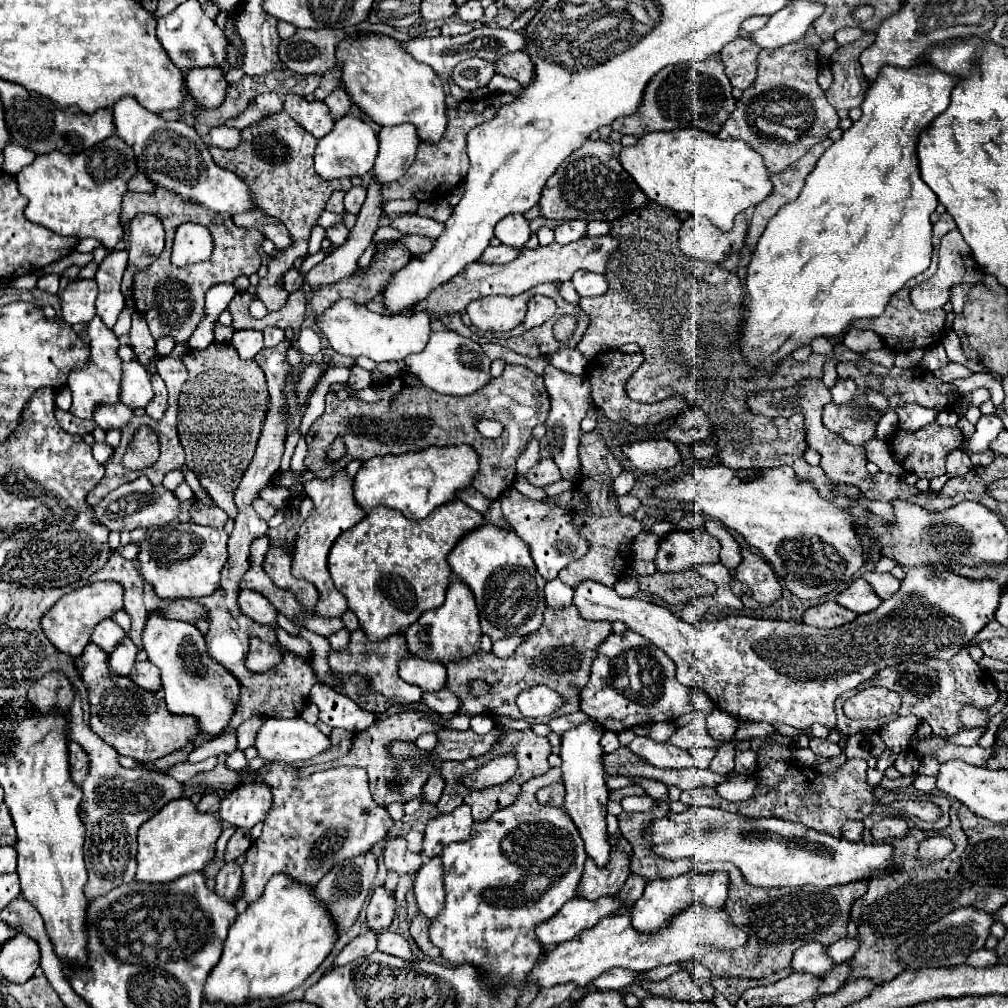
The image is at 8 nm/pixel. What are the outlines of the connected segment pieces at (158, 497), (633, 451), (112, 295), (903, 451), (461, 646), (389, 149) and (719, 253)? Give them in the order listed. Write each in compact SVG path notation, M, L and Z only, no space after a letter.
M146 476L136 478L134 482L126 482L118 486L114 492L110 492L98 506L94 506L96 518L100 524L106 524L110 530L134 530L134 528L158 528L172 520L176 520L182 512L180 500L174 496L174 492L166 490L164 486L154 486Z
M670 440L634 442L628 446L622 446L622 452L630 460L632 468L640 468L644 472L672 468L680 462L680 450Z
M112 252L104 258L96 272L96 282L100 288L98 300L96 300L96 310L98 316L104 320L108 328L116 324L118 314L124 310L124 296L120 292L120 280L128 264L128 252Z
M932 422L932 424L926 424L926 426L918 428L918 430L914 430L914 432L900 432L900 430L896 430L892 434L892 438L888 440L888 446L890 446L892 458L904 470L916 474L918 478L932 480L936 476L946 474L946 468L944 468L946 456L952 450L960 448L962 446L962 440L964 440L964 436L962 436L960 428L956 428L956 426L938 426L936 422Z
M454 580L446 590L446 602L422 614L408 630L402 632L408 642L408 650L414 656L420 656L424 660L432 662L456 662L462 656L468 656L480 648L480 620L478 620L478 608L474 602L474 594L470 592L468 584L462 584L462 580Z
M400 124L394 128L382 128L378 134L380 152L374 164L374 176L388 184L404 176L404 172L412 166L416 148L418 148L418 132L412 124Z
M744 212L738 214L738 218L734 220L734 228L730 232L714 228L714 224L710 224L710 220L706 220L704 216L690 216L688 220L684 220L680 228L678 246L692 258L720 264L728 258L728 254L742 250L746 230L748 222Z

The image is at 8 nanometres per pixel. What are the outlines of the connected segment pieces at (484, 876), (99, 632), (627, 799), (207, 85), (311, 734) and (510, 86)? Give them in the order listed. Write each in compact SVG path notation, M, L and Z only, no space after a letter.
M550 768L546 776L528 780L514 804L494 812L484 822L474 822L468 840L450 842L440 854L444 862L446 904L436 920L430 922L430 940L436 948L440 948L440 956L452 966L474 966L490 990L512 984L522 988L526 984L528 972L542 952L542 944L536 942L536 926L550 920L568 900L578 894L576 890L586 860L580 832L564 808L546 806L536 800L538 788L550 784L550 780L558 780L554 776L562 776L562 770Z
M102 620L92 632L92 642L96 642L110 654L110 648L114 648L114 644L118 644L118 640L122 640L124 636L124 630L114 620Z
M624 796L620 800L624 812L646 812L654 806L654 798L646 796L646 798L638 798L638 796Z
M192 68L186 74L188 96L192 96L200 108L218 108L224 102L226 88L228 84L220 68Z
M296 716L292 720L268 718L260 728L254 746L258 748L258 756L266 762L282 760L294 764L330 750L332 744L314 724Z
M496 74L492 80L490 80L490 84L488 84L488 88L492 90L492 92L518 92L522 86L516 82L516 80L512 80L512 78L506 78L506 76L502 76L502 74Z

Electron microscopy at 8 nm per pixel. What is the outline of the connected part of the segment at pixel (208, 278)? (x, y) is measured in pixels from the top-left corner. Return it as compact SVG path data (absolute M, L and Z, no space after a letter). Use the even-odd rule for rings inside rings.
M156 188L154 194L138 194L128 192L126 196L132 196L132 200L142 200L144 210L154 212L168 212L164 216L166 220L166 252L160 254L160 258L154 262L154 266L144 268L136 272L134 276L134 300L138 312L146 318L150 332L154 338L160 336L172 336L176 342L186 342L190 334L196 330L198 322L204 314L204 294L214 284L222 282L234 282L238 276L250 276L256 274L260 268L260 256L256 246L262 244L264 236L258 230L238 228L232 222L232 216L222 216L216 212L210 212L208 208L202 208L200 204L186 204L182 196L174 196L174 192L166 192L166 188ZM182 222L198 222L206 226L212 234L212 256L206 262L198 262L186 268L178 268L170 262L170 252L174 232Z

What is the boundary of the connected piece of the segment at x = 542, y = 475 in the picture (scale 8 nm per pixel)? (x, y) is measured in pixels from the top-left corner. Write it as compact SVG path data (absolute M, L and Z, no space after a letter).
M542 458L538 464L534 464L534 466L528 470L526 478L528 478L530 484L542 488L542 486L546 486L546 484L558 482L558 480L560 480L560 470L558 470L558 466L554 464L552 458Z

